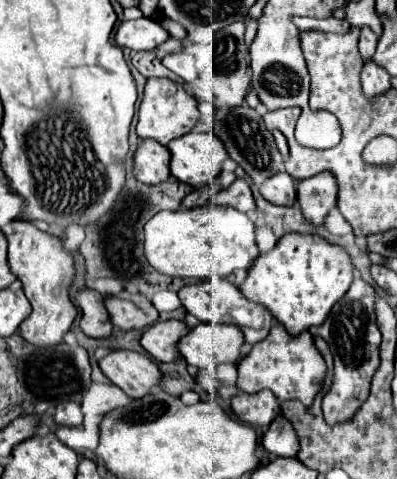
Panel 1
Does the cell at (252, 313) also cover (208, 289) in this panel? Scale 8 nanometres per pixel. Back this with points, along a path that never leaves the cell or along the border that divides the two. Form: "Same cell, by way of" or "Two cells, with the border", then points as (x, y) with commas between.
Same cell, by way of (255, 312)

